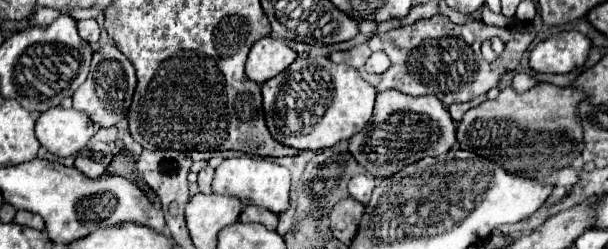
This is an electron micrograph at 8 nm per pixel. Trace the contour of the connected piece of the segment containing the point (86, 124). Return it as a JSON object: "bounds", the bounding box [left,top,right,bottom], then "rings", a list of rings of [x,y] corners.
{"bounds":[36,108,94,156],"rings":[[[50,108],[36,122],[36,138],[56,156],[78,154],[94,136],[94,124],[88,114],[74,108]]]}

